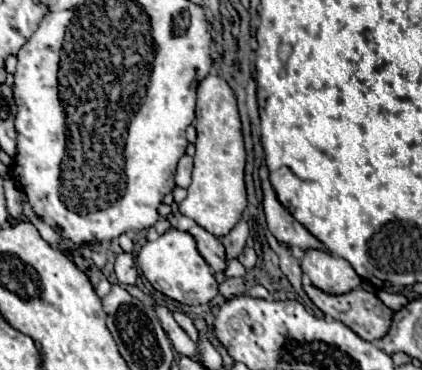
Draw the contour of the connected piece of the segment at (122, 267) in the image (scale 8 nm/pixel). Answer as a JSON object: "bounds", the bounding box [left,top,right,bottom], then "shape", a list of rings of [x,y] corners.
{"bounds":[115,252,137,284],"shape":[[[121,252],[115,260],[115,276],[119,280],[119,284],[135,284],[137,282],[137,268],[133,262],[133,254]]]}

